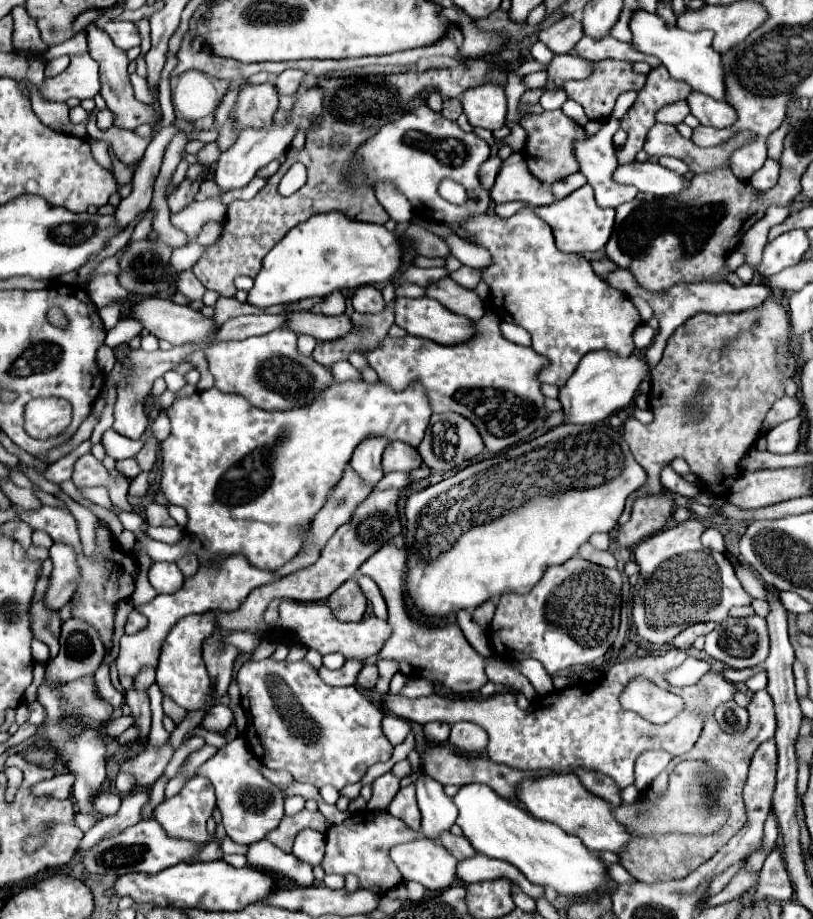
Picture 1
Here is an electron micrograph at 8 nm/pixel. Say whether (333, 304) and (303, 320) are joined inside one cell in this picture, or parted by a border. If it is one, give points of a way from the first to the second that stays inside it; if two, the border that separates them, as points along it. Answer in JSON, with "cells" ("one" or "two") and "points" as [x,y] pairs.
{"cells":"two","points":[[311,311],[317,314],[331,316],[344,314]]}

